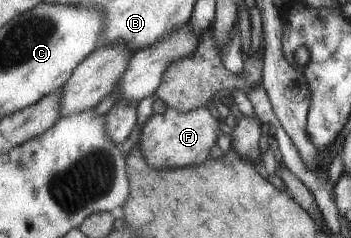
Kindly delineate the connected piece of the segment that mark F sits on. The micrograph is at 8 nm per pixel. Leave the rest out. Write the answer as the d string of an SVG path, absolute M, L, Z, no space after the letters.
M206 106L179 112L166 108L162 114L152 114L141 125L138 147L146 157L150 167L182 167L182 165L200 165L208 157L210 148L218 137L218 121L212 117Z

